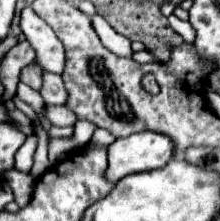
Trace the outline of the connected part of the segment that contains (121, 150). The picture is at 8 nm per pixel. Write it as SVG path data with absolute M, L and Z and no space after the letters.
M155 131L133 133L109 145L107 177L117 183L131 173L161 169L173 155L175 145L167 135Z

